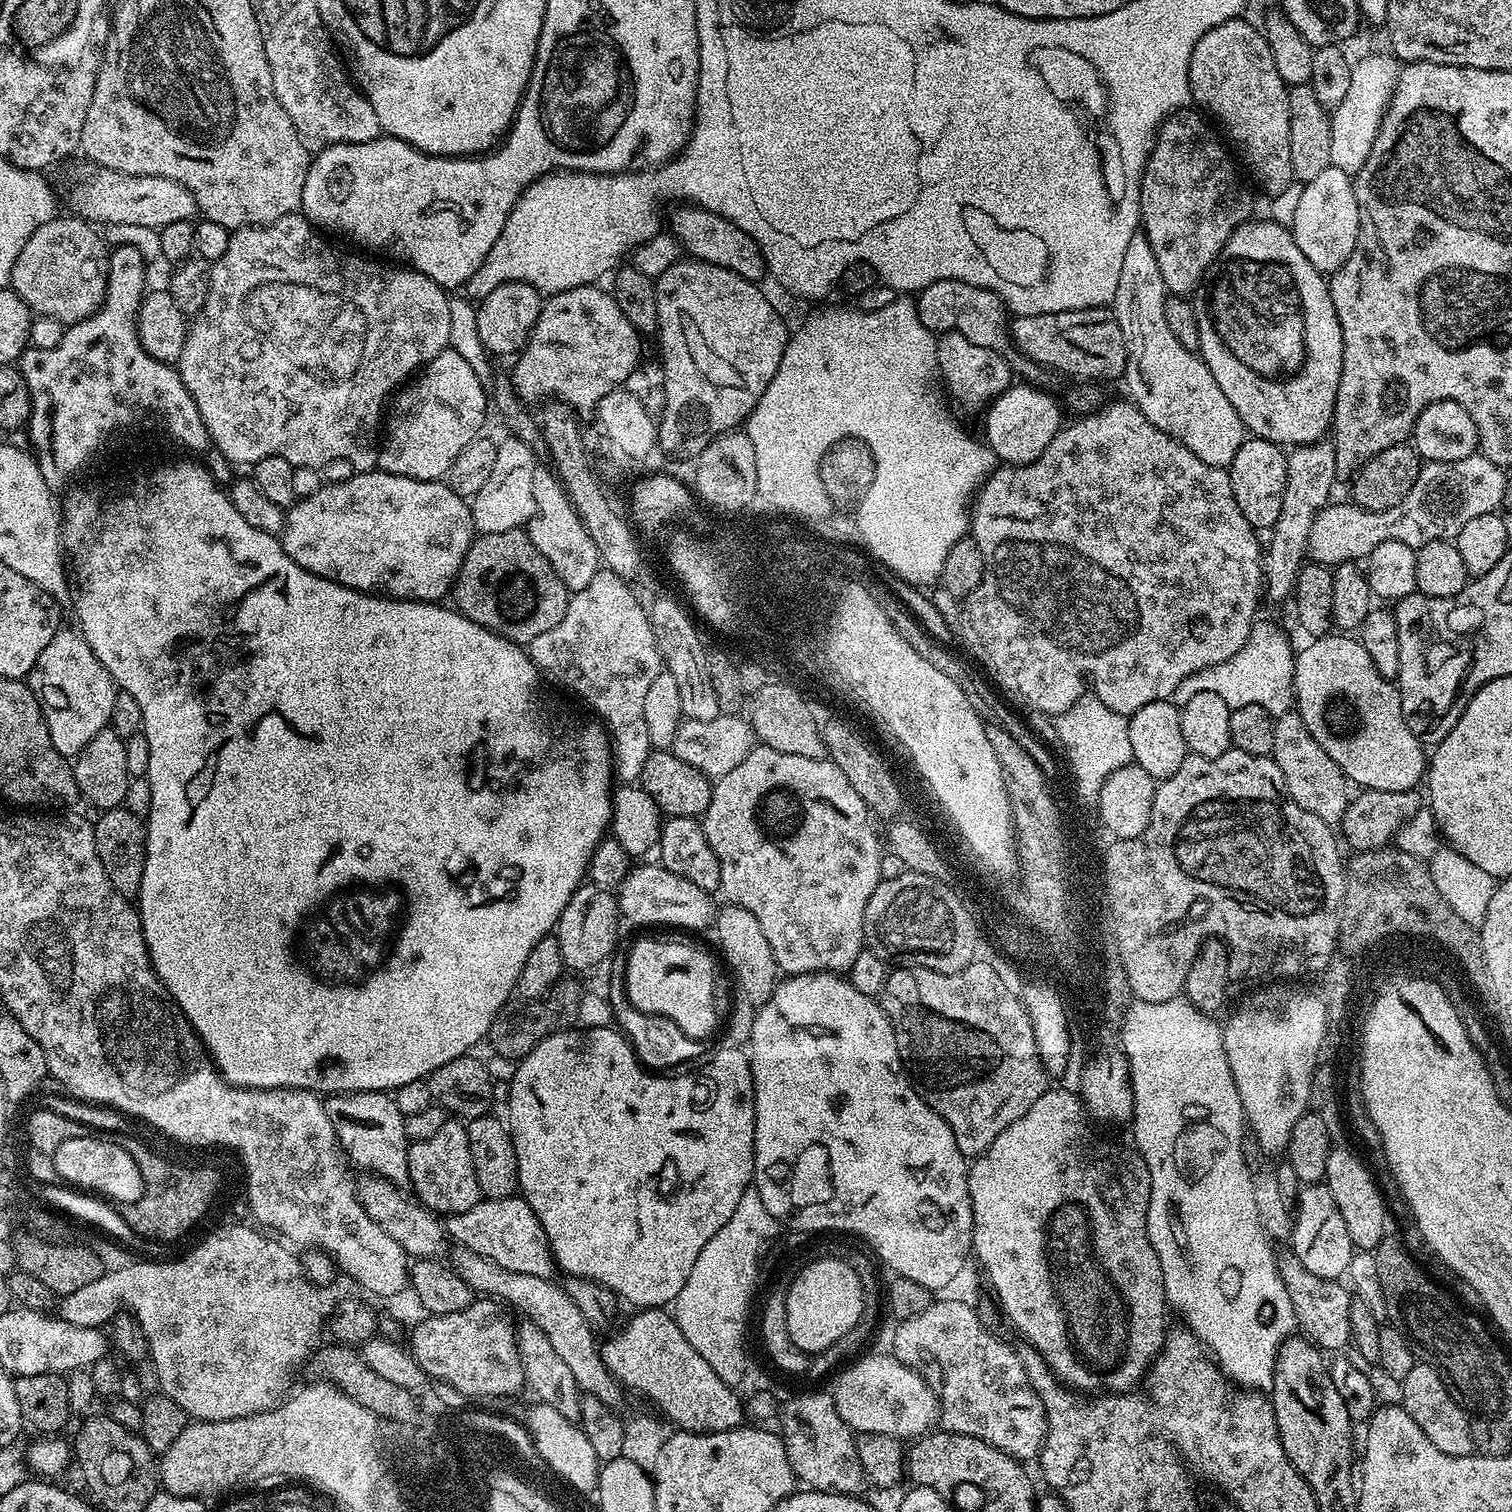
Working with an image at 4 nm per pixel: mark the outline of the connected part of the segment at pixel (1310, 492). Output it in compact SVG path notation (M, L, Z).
M1331 439L1316 440L1313 444L1301 444L1287 453L1286 494L1282 502L1282 514L1271 528L1264 552L1264 582L1266 596L1272 600L1284 600L1296 590L1296 579L1309 555L1308 538L1316 516L1328 507L1333 499L1332 487L1338 483L1336 475L1336 445Z

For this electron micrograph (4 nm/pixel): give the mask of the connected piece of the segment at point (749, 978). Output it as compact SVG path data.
M725 903L724 909L714 916L716 940L720 943L720 952L726 963L732 967L732 972L740 982L741 995L745 996L753 1006L764 1004L774 994L778 983L776 959L770 950L770 942L766 942L766 934L762 934L762 925L758 918L750 914L750 910L742 910L742 906Z

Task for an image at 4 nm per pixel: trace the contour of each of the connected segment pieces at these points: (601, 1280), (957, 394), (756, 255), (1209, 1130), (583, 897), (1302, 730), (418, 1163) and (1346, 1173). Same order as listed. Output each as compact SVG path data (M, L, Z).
M615 1027L586 1028L556 1032L547 1036L524 1060L515 1065L512 1085L508 1088L508 1116L506 1123L512 1134L514 1150L518 1158L519 1195L534 1210L542 1230L546 1230L548 1245L557 1269L569 1272L569 1277L578 1280L593 1280L602 1288L615 1292L621 1301L637 1304L637 1309L663 1309L675 1301L676 1295L686 1286L702 1246L726 1226L738 1198L754 1180L754 1130L756 1129L756 1091L752 1081L750 1056L743 1047L727 1046L713 1051L713 1061L702 1066L696 1073L674 1078L667 1074L653 1074L642 1067L632 1045Z
M941 332L936 341L936 366L948 392L964 408L987 409L1013 383L1014 373L1003 355L986 346L977 346L961 332Z
M684 202L676 207L680 208L676 208L672 212L670 232L689 257L705 260L714 266L722 266L722 270L734 270L734 274L738 274L738 278L746 278L753 282L763 281L763 276L766 276L764 255L758 242L754 242L754 238L750 238L750 234L746 234L746 230L738 230L738 226L734 226L734 222L705 208L697 208L691 202Z
M1177 998L1170 1002L1164 1002L1164 1008L1148 1008L1148 1004L1144 1004L1144 1008L1134 1009L1132 1016L1128 1016L1128 1025L1124 1035L1124 1045L1122 1051L1124 1057L1128 1059L1128 1072L1132 1075L1132 1093L1134 1094L1134 1110L1130 1121L1130 1129L1132 1128L1132 1136L1136 1139L1134 1143L1135 1151L1144 1157L1146 1166L1150 1170L1150 1182L1152 1183L1152 1193L1150 1194L1150 1202L1148 1203L1148 1237L1154 1246L1154 1254L1158 1254L1158 1262L1162 1266L1162 1274L1164 1275L1164 1299L1167 1307L1172 1308L1181 1316L1183 1327L1200 1340L1205 1349L1210 1353L1213 1360L1216 1361L1221 1372L1232 1381L1233 1385L1239 1386L1244 1390L1268 1390L1272 1386L1272 1375L1274 1374L1274 1366L1276 1365L1276 1355L1280 1353L1280 1345L1289 1339L1297 1331L1298 1325L1296 1315L1294 1314L1294 1302L1290 1302L1290 1294L1286 1290L1286 1286L1280 1277L1280 1266L1278 1263L1277 1253L1272 1253L1272 1244L1268 1241L1268 1236L1264 1233L1264 1224L1260 1221L1260 1204L1256 1201L1256 1184L1252 1181L1252 1172L1248 1169L1248 1160L1244 1157L1244 1132L1246 1136L1246 1117L1244 1115L1244 1107L1242 1106L1242 1098L1238 1094L1238 1086L1234 1086L1234 1074L1230 1074L1230 1062L1226 1062L1226 1050L1224 1049L1224 1033L1219 1023L1215 1024L1211 1015L1200 1012L1186 998Z
M595 886L577 888L570 902L566 902L566 910L562 910L554 929L565 969L573 968L576 972L584 972L587 968L598 967L600 963L603 965L618 944L616 935L620 932L620 924L622 925L620 905L611 891Z
M1293 710L1285 716L1275 717L1273 726L1273 750L1271 757L1275 760L1278 770L1282 770L1282 778L1286 778L1286 790L1302 810L1310 810L1318 818L1322 818L1327 824L1335 825L1340 822L1350 801L1350 781L1344 772L1314 742L1314 734L1306 730L1306 722L1302 722L1300 713Z
M449 1118L431 1138L408 1145L408 1183L415 1199L430 1212L447 1218L470 1210L480 1199L478 1178L474 1174L474 1162L470 1154L467 1127L459 1119Z
M1333 1147L1326 1158L1326 1174L1323 1183L1334 1194L1334 1203L1346 1221L1346 1231L1350 1233L1353 1249L1371 1252L1386 1234L1388 1212L1384 1209L1384 1196L1372 1177L1372 1172L1348 1148Z

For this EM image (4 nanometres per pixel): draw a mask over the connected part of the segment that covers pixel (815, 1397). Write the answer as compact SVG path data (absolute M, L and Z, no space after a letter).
M831 1391L804 1392L785 1404L783 1401L778 1412L779 1420L779 1431L788 1451L792 1473L805 1489L813 1492L836 1492L840 1496L863 1493L866 1477L862 1462L858 1462L856 1436L838 1414Z

